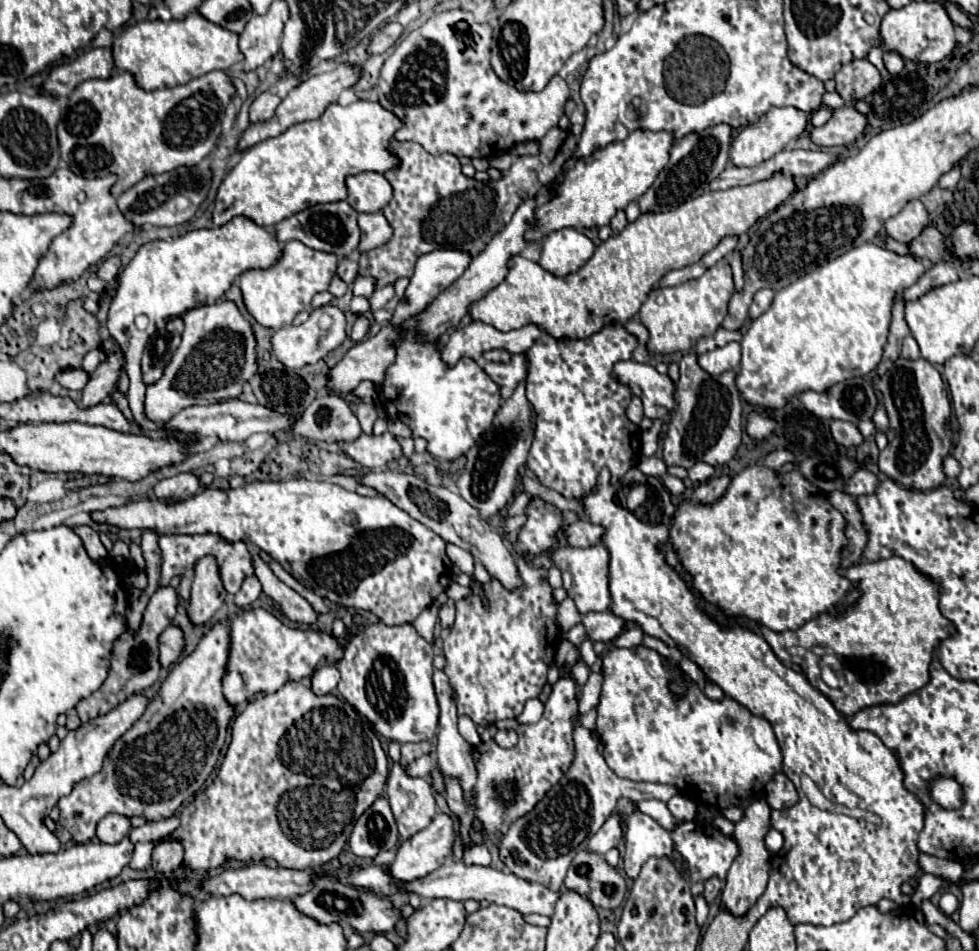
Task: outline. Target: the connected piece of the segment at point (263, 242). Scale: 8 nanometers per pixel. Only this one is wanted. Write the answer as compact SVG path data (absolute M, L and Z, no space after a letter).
M238 216L230 224L216 226L210 230L194 230L176 240L154 240L144 244L130 264L118 274L116 294L108 308L104 322L110 336L120 344L126 354L126 374L130 378L128 402L136 424L144 432L164 432L166 438L174 438L192 450L200 438L182 436L182 432L166 432L162 424L156 424L144 416L144 392L146 384L140 378L140 356L152 328L164 328L168 320L182 316L184 312L214 304L224 296L236 276L250 268L270 268L280 258L280 244L274 234L256 226L252 220Z

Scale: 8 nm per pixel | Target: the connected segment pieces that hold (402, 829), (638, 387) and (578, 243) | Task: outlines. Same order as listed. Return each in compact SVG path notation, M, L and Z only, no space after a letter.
M394 764L386 782L386 794L398 824L400 840L408 840L432 822L436 800L432 786L424 778L412 778L404 768Z
M626 360L614 364L614 376L618 382L628 384L632 394L644 402L644 414L648 418L664 418L674 412L676 384L654 366Z
M562 228L550 232L544 238L540 266L554 276L568 276L582 268L594 254L594 244L582 232L574 228Z

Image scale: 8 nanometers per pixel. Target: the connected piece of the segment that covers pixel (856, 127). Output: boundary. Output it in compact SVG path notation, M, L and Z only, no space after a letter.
M846 104L832 112L832 118L810 132L810 138L818 146L844 146L856 140L866 128L868 118L860 114L854 106Z

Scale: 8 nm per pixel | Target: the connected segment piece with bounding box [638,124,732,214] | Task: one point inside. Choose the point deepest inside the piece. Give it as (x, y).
(695, 161)

